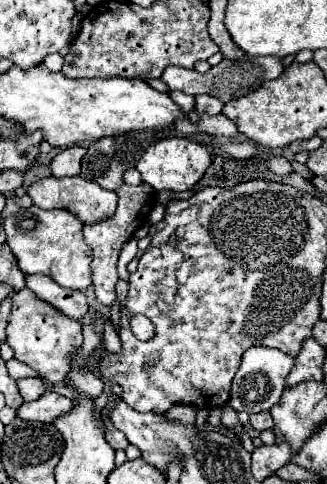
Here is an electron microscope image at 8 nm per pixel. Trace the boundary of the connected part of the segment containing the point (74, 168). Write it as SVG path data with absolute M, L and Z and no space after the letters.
M68 147L68 149L62 149L50 163L50 173L54 177L73 177L80 175L81 161L86 154L84 147Z

